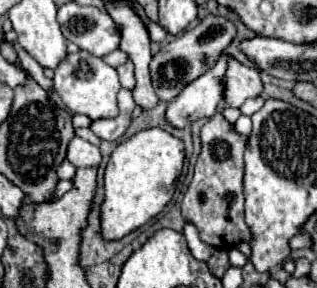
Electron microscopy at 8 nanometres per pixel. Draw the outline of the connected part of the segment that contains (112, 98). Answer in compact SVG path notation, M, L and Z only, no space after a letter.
M88 51L68 53L64 61L54 69L54 91L64 101L70 113L82 113L90 119L104 119L118 115L118 101L116 93L120 89L120 81L116 69L106 65L100 57L90 55Z

